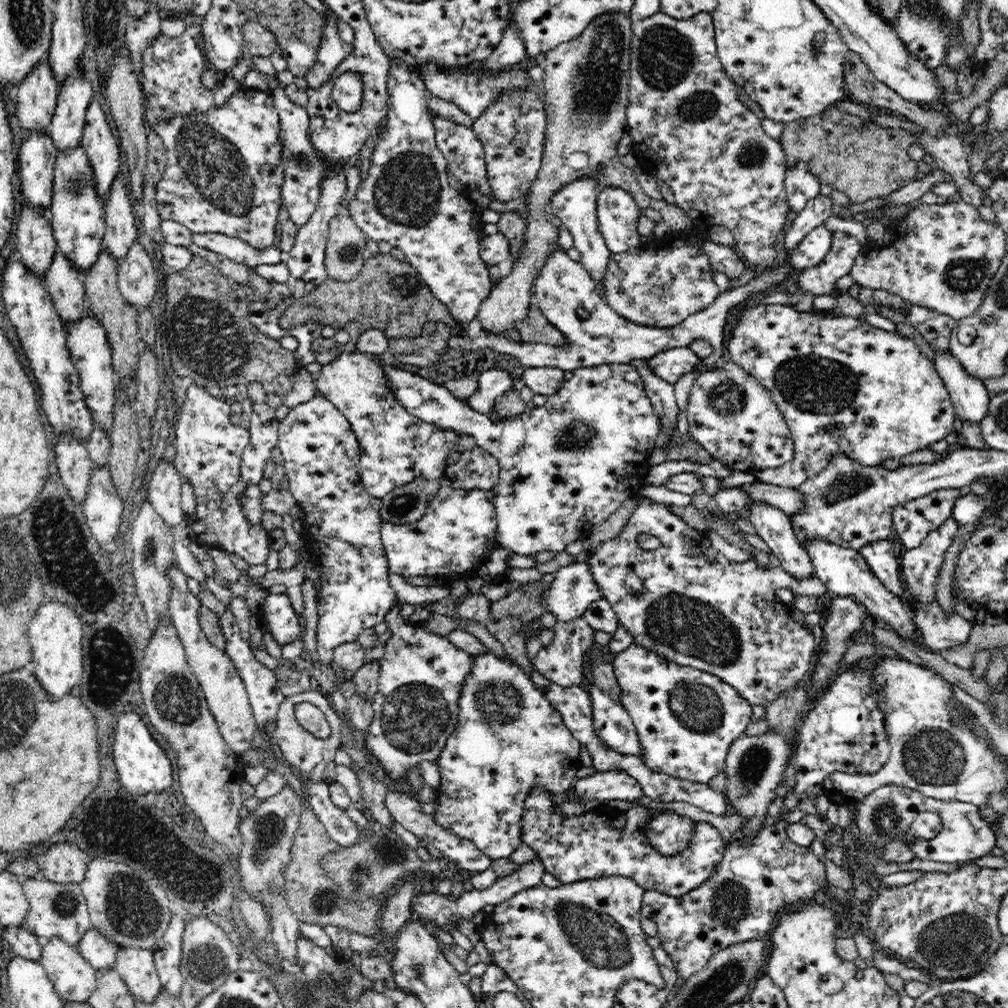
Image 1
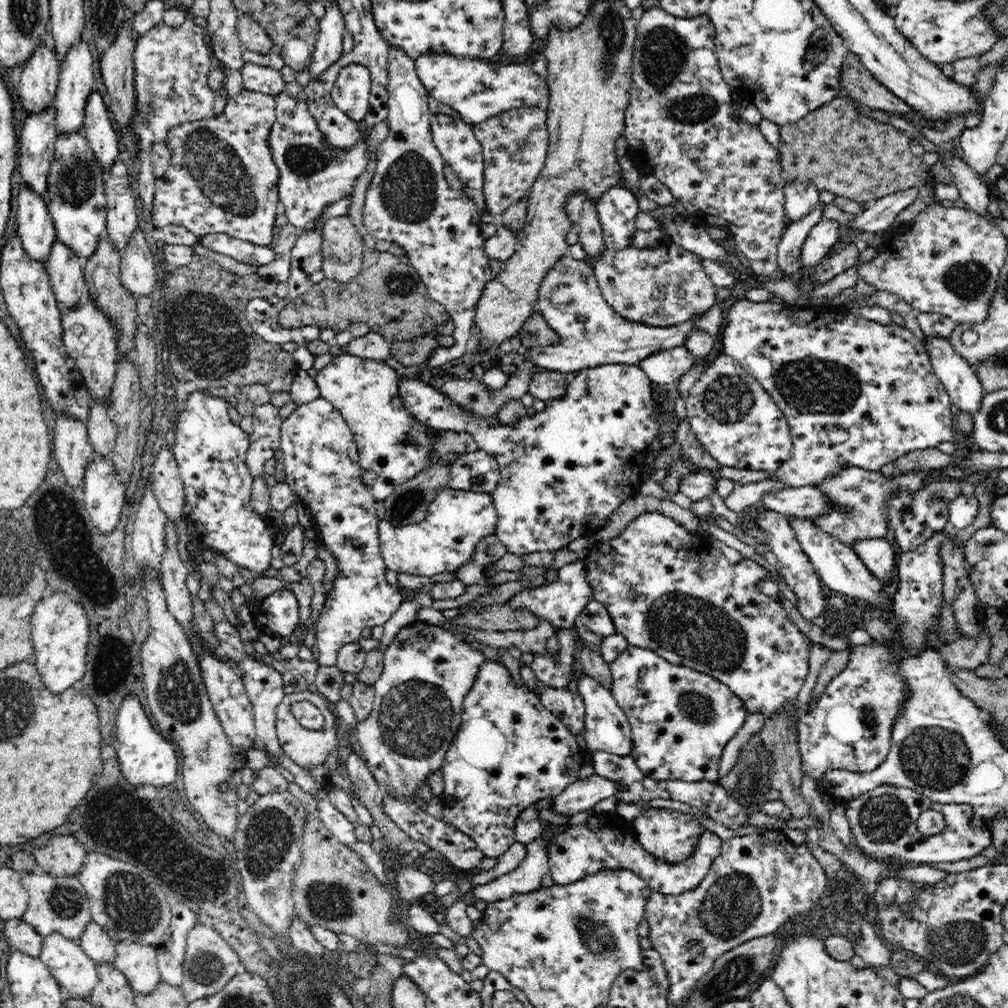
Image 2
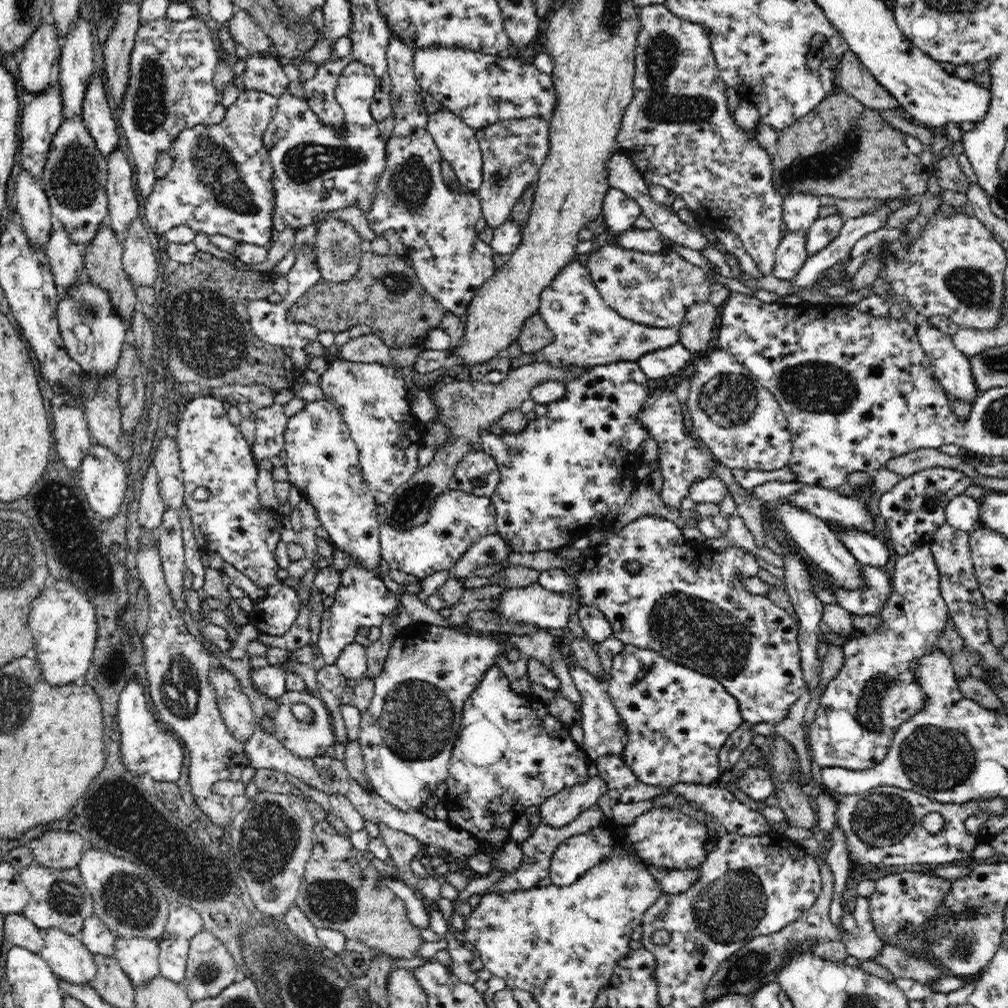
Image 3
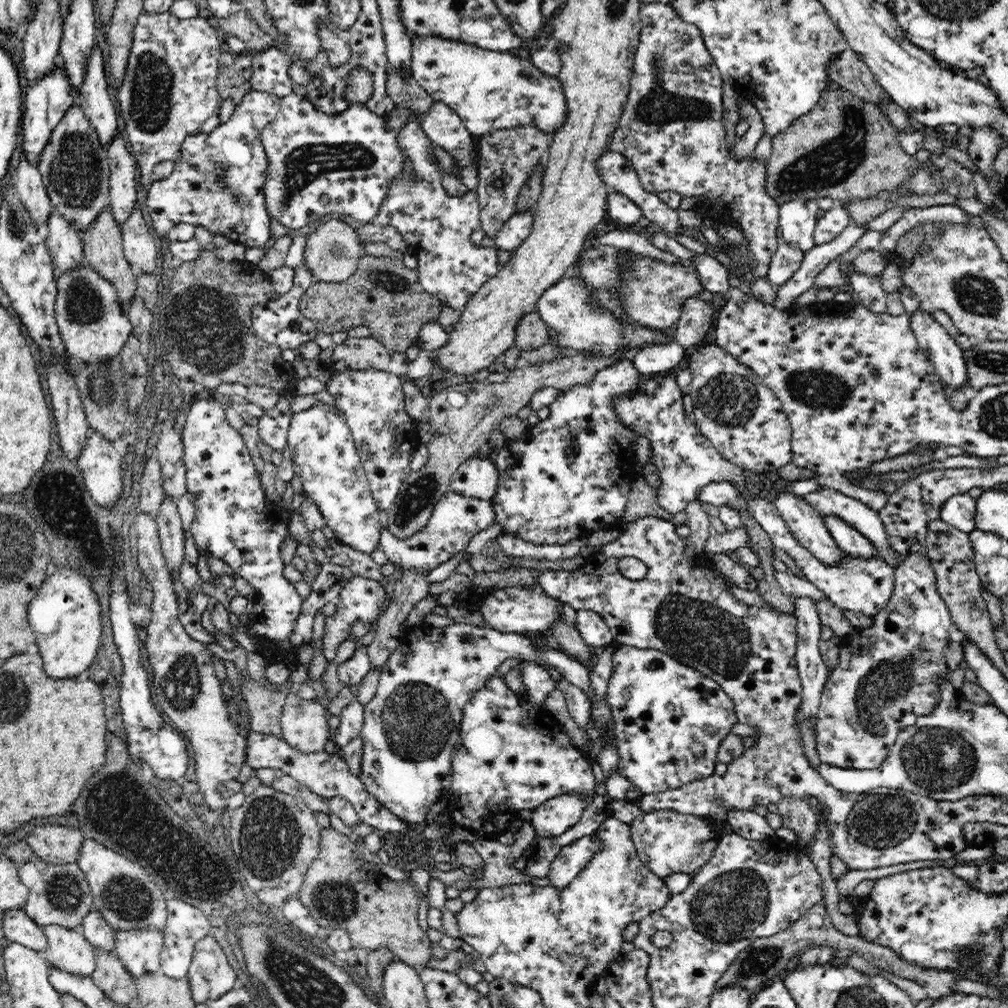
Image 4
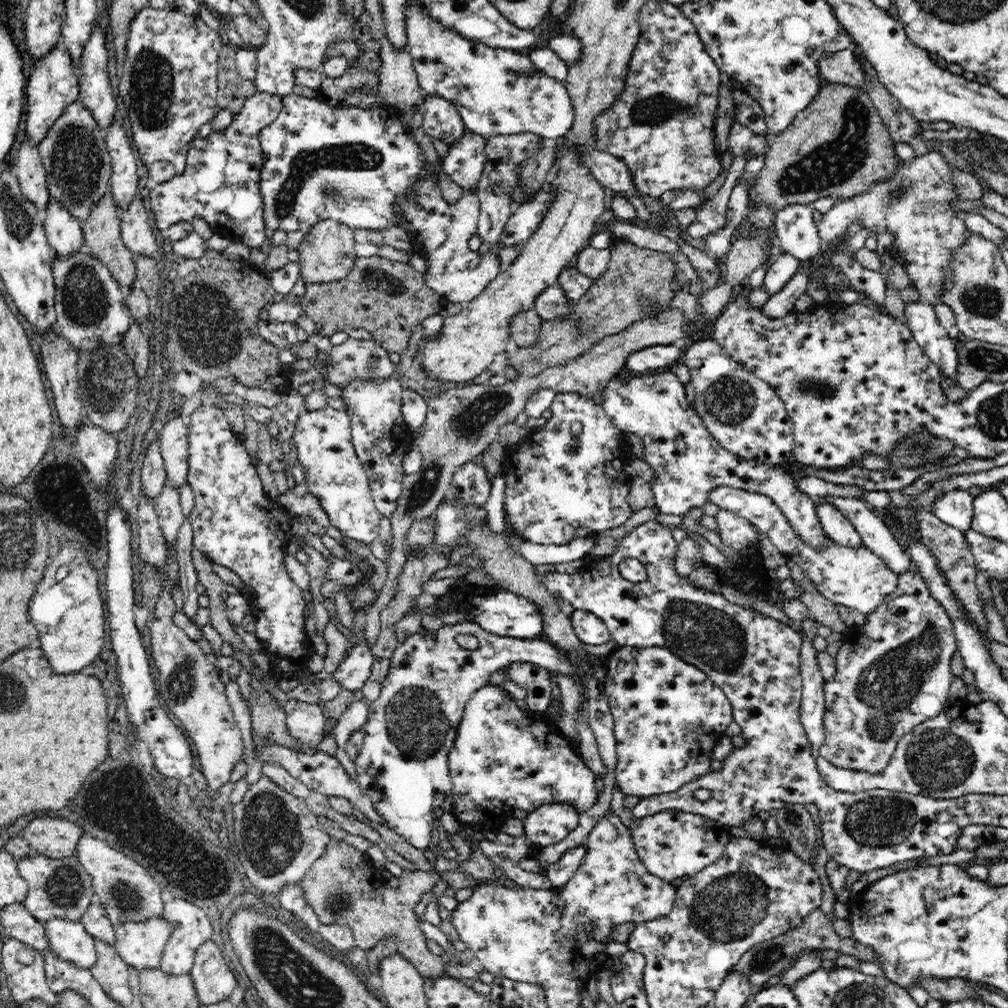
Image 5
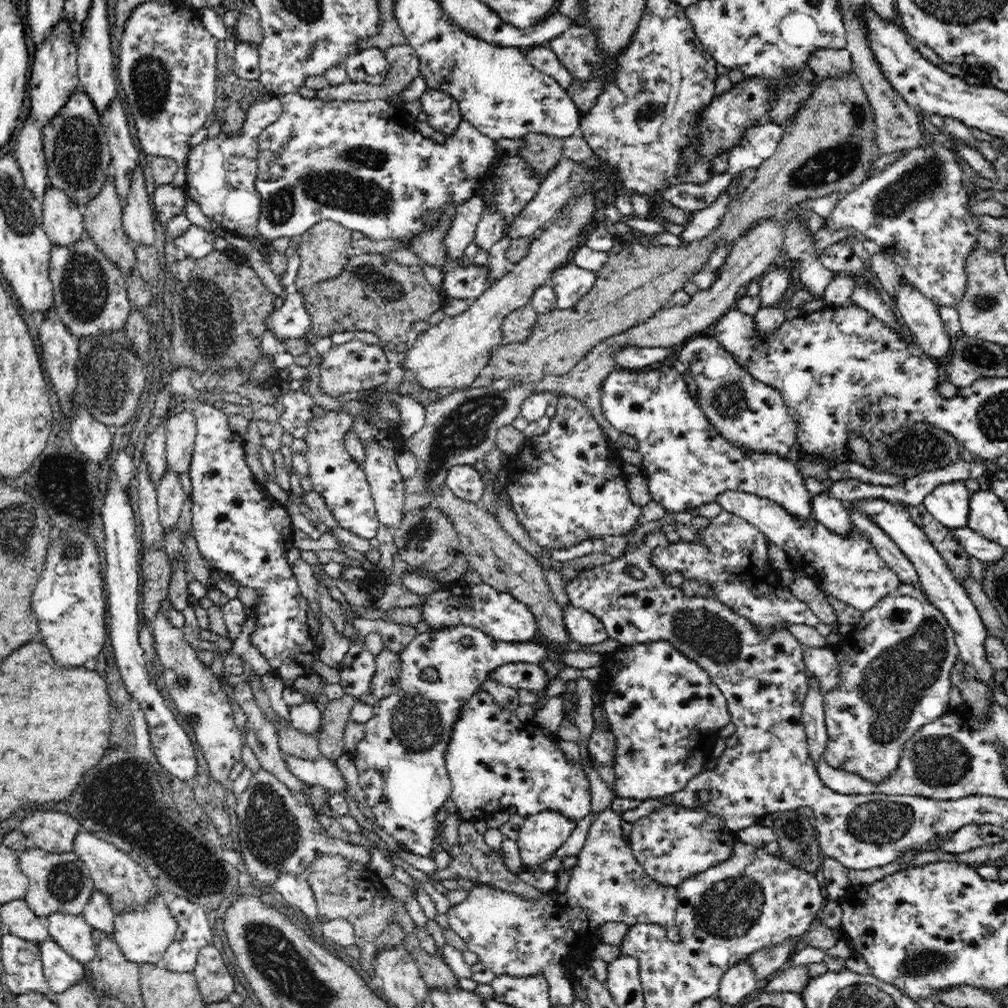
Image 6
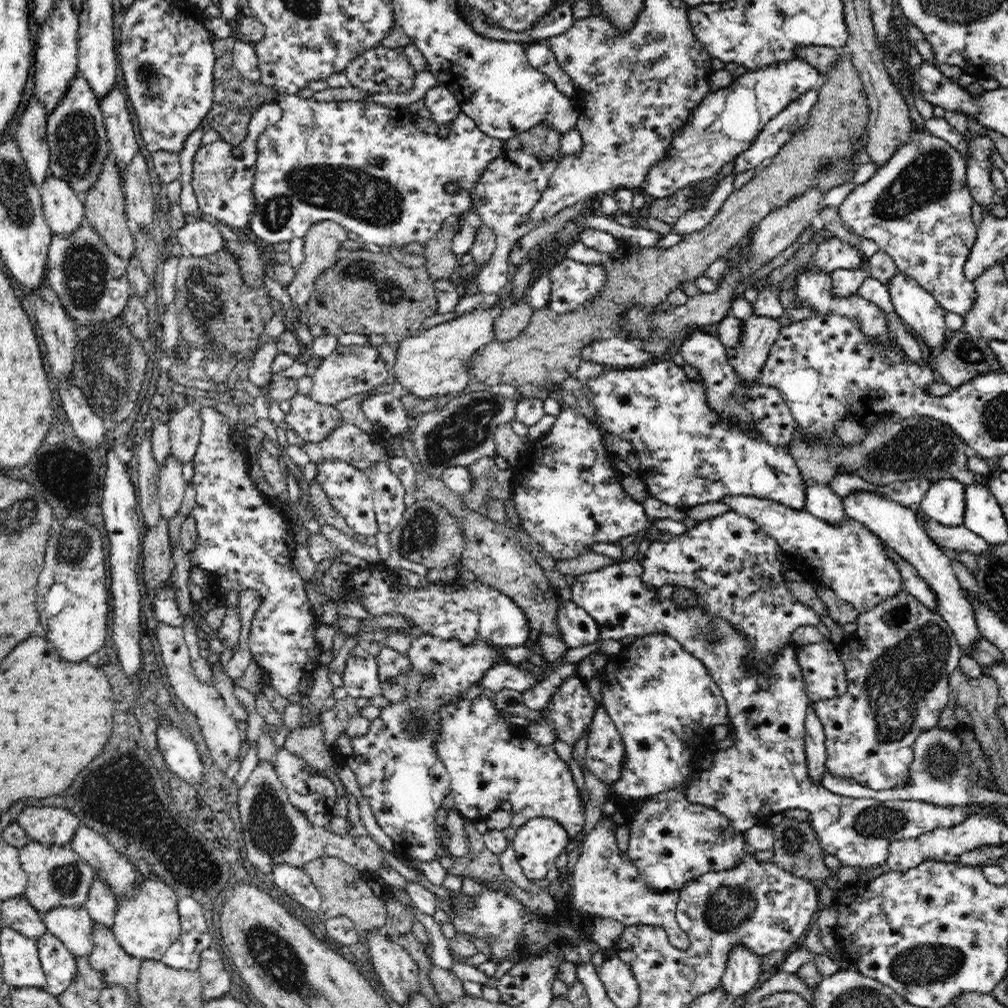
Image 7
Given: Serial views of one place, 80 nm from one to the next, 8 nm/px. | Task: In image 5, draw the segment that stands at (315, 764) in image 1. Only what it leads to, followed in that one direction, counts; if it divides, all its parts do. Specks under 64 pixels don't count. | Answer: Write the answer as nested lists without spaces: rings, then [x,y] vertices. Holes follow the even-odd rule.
[[[290,699],[284,706],[286,726],[290,735],[304,748],[316,751],[328,729],[328,719],[318,704]]]

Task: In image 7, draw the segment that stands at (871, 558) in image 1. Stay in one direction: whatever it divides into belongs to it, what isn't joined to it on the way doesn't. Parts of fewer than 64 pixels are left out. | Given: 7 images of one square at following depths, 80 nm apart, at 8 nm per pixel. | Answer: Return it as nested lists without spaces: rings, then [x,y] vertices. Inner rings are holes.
[[[808,482],[806,489],[805,510],[810,514],[836,526],[839,526],[844,517],[848,517],[844,512],[842,498],[830,489],[829,484]]]

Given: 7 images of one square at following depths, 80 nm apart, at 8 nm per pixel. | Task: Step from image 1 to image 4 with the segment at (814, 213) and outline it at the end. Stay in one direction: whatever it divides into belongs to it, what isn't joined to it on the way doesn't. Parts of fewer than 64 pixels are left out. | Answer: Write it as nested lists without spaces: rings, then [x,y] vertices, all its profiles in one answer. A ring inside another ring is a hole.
[[[784,242],[780,245],[773,254],[767,270],[768,283],[776,289],[782,287],[800,268],[805,252],[802,247],[792,243]]]

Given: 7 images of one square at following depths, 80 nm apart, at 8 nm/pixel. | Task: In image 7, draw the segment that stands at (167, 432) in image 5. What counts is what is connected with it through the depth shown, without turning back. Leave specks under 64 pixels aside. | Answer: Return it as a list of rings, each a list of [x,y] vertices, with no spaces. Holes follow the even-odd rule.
[[[192,406],[167,416],[170,433],[170,455],[185,464],[193,460],[200,441],[202,417]]]

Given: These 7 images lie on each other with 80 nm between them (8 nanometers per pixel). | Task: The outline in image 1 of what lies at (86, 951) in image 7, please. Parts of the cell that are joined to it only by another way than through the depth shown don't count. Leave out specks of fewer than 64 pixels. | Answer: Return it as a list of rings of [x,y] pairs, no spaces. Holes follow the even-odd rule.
[[[58,937],[42,947],[39,963],[56,994],[65,1001],[87,1002],[96,988],[97,970],[77,950]]]

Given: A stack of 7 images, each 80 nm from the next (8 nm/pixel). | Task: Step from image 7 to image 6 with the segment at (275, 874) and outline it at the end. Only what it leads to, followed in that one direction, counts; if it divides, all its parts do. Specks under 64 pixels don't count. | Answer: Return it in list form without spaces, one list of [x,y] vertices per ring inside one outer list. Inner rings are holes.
[[[301,873],[298,876],[282,874],[274,882],[275,890],[291,905],[296,905],[312,922],[318,922],[318,907],[310,883]]]

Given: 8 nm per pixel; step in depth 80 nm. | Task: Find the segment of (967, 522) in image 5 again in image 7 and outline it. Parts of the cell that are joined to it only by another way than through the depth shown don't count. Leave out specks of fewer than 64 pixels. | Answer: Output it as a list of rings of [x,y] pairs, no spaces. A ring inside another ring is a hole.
[[[952,478],[934,481],[923,496],[920,509],[940,524],[962,525],[965,513],[965,485]]]

